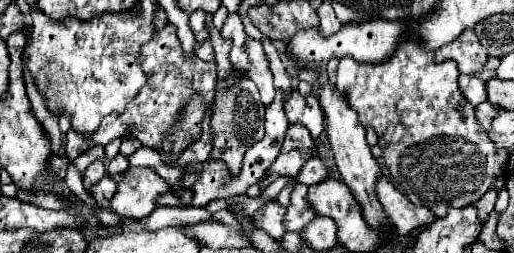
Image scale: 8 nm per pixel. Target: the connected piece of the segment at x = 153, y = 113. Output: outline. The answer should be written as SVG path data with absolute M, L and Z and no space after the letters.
M167 24L163 30L159 30L153 40L143 44L139 64L143 72L147 72L147 84L139 90L139 94L127 104L125 112L121 114L111 114L101 122L97 132L91 136L83 134L67 134L65 136L65 154L69 160L75 160L79 154L83 154L91 146L105 146L107 142L115 138L125 138L125 136L135 136L143 146L161 148L161 136L169 132L169 124L173 124L173 116L177 116L175 110L183 108L185 100L193 96L193 92L201 92L207 100L213 100L215 96L215 82L217 82L217 66L213 62L203 62L195 56L187 58L185 54L175 54L175 46L179 44L179 38L175 34L175 26Z

